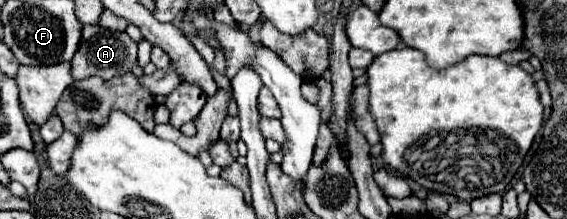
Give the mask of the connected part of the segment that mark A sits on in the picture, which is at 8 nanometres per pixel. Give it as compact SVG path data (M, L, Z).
M84 25L80 49L72 59L72 77L78 81L96 75L102 79L112 79L130 73L136 63L138 63L138 43L132 41L126 33L110 31L100 25Z

